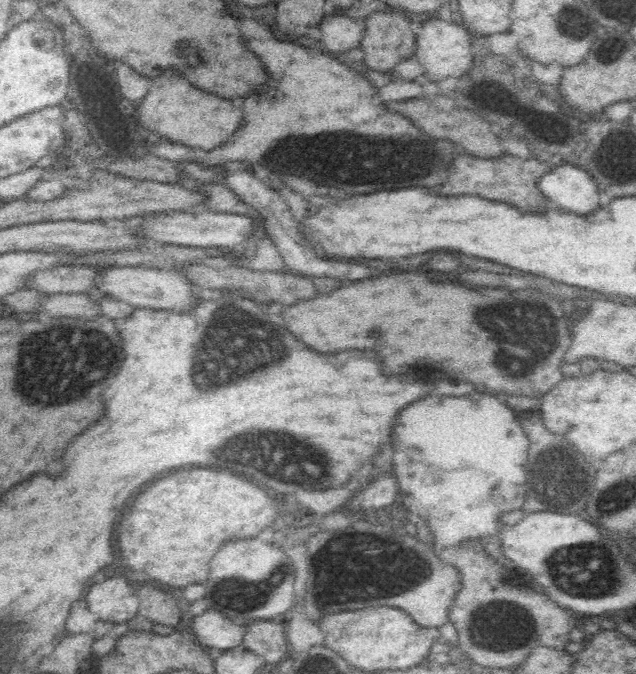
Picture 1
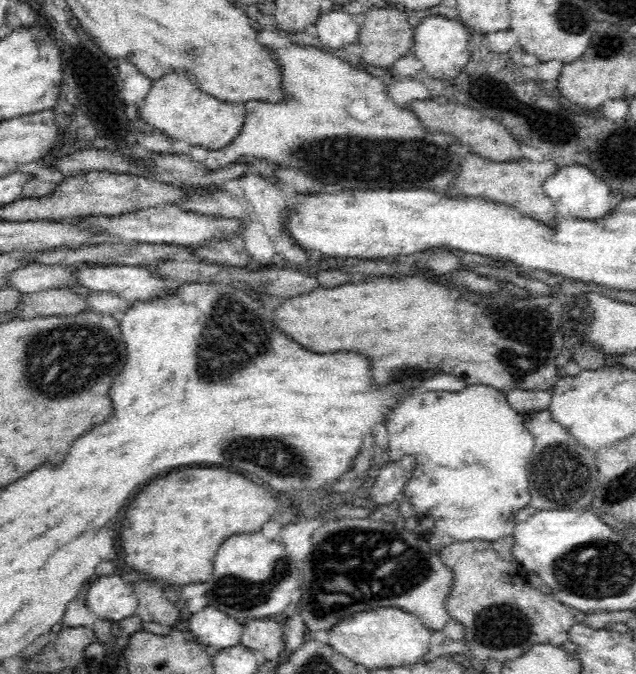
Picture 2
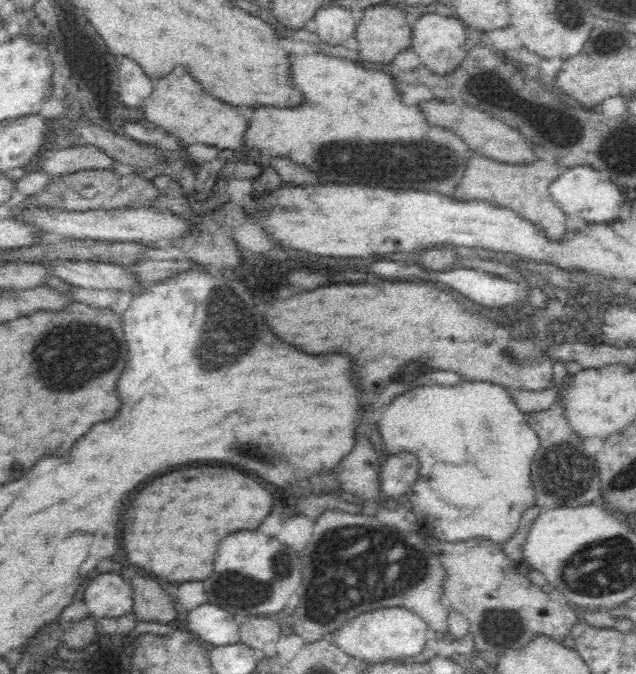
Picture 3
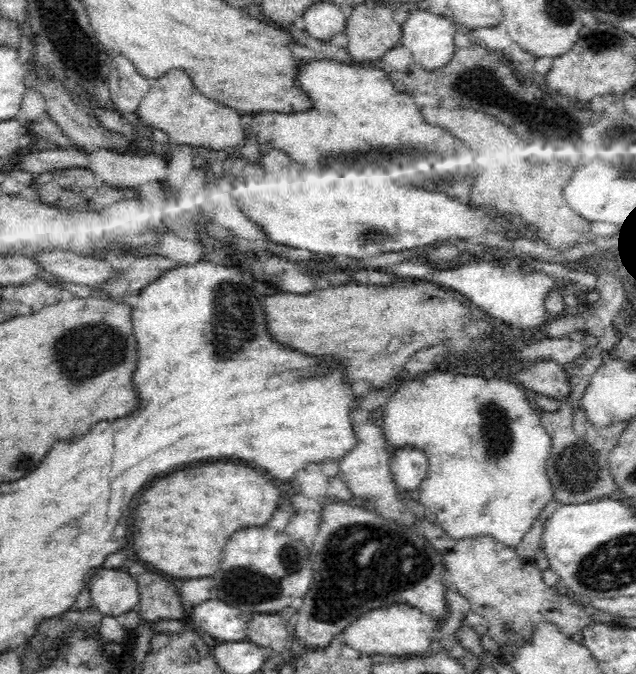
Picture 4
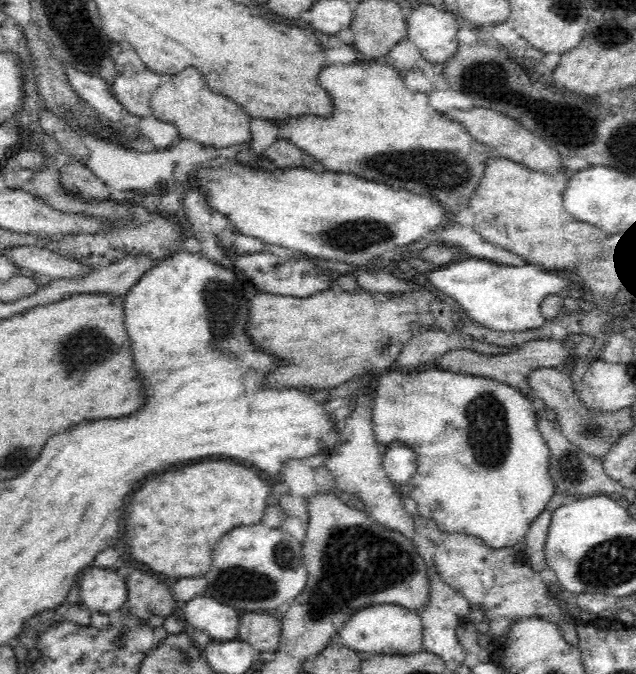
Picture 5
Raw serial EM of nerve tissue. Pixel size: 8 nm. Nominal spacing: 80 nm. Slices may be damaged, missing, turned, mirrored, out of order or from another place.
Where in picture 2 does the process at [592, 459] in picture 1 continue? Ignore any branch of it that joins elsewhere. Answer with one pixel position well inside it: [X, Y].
[599, 408]

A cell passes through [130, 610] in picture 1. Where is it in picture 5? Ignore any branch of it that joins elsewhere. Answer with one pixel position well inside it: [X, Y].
[103, 592]

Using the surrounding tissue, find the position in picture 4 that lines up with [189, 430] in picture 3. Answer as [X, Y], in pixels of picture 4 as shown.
[197, 429]

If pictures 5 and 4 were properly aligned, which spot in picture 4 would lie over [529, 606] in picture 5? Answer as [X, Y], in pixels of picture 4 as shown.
[537, 605]

